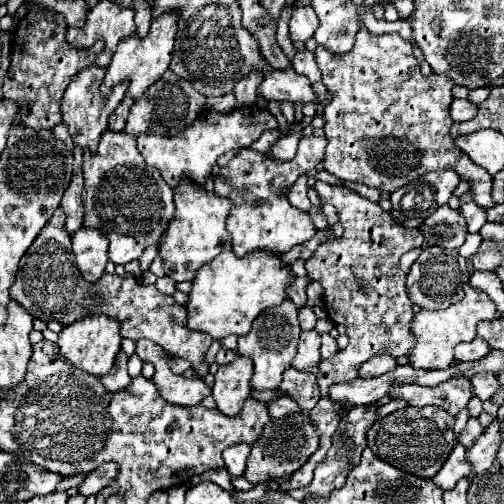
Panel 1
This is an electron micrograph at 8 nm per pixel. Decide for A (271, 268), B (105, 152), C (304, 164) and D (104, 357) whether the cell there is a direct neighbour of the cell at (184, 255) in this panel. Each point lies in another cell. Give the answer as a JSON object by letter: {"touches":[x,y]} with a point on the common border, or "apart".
{"A":{"touches":[209,262]},"B":{"touches":[171,220]},"C":{"touches":[227,216]},"D":"apart"}

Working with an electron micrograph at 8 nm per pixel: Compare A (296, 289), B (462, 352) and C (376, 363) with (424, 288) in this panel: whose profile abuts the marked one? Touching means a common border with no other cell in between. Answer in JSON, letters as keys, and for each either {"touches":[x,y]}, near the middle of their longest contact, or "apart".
{"A":"apart","B":"apart","C":"apart"}

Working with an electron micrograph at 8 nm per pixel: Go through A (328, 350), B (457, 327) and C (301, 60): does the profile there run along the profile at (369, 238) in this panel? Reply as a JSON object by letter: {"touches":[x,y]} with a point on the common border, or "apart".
{"A":{"touches":[330,357]},"B":{"touches":[412,334]},"C":"apart"}

